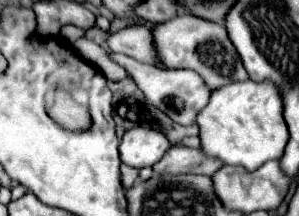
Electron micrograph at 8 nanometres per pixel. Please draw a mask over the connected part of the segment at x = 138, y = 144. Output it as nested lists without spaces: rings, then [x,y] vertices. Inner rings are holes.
[[[136,126],[124,132],[122,144],[120,144],[120,158],[128,166],[146,168],[146,166],[154,166],[166,154],[168,146],[170,146],[170,140],[160,130],[150,130],[150,126]]]

